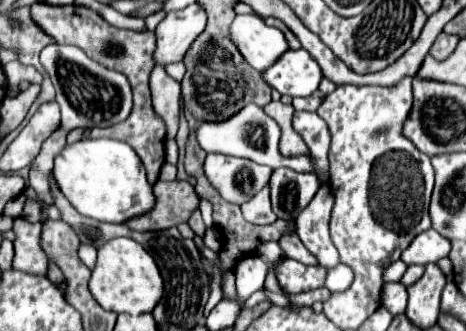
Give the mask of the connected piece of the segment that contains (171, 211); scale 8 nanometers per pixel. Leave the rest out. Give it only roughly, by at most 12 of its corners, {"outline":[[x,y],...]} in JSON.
{"outline":[[156,182],[156,208],[130,226],[158,232],[200,206],[190,182]]}

